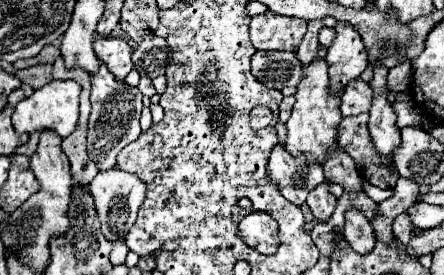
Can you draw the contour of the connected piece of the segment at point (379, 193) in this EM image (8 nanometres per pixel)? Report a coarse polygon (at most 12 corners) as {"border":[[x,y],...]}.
{"border":[[362,178],[364,192],[376,203],[386,200],[393,189],[380,189]]}

